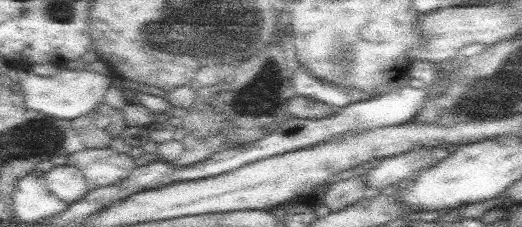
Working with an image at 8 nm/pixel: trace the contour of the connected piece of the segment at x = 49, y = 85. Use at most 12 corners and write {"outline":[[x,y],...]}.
{"outline":[[16,68],[25,107],[57,119],[87,115],[114,76]]}

